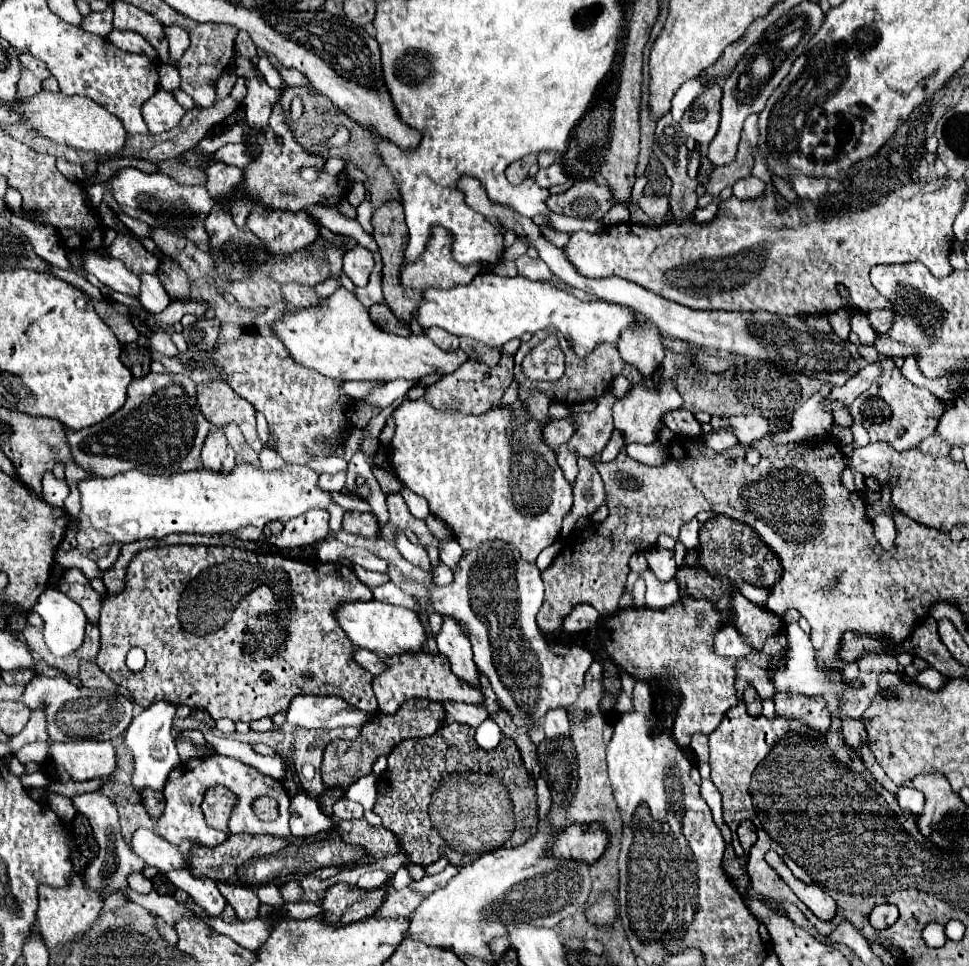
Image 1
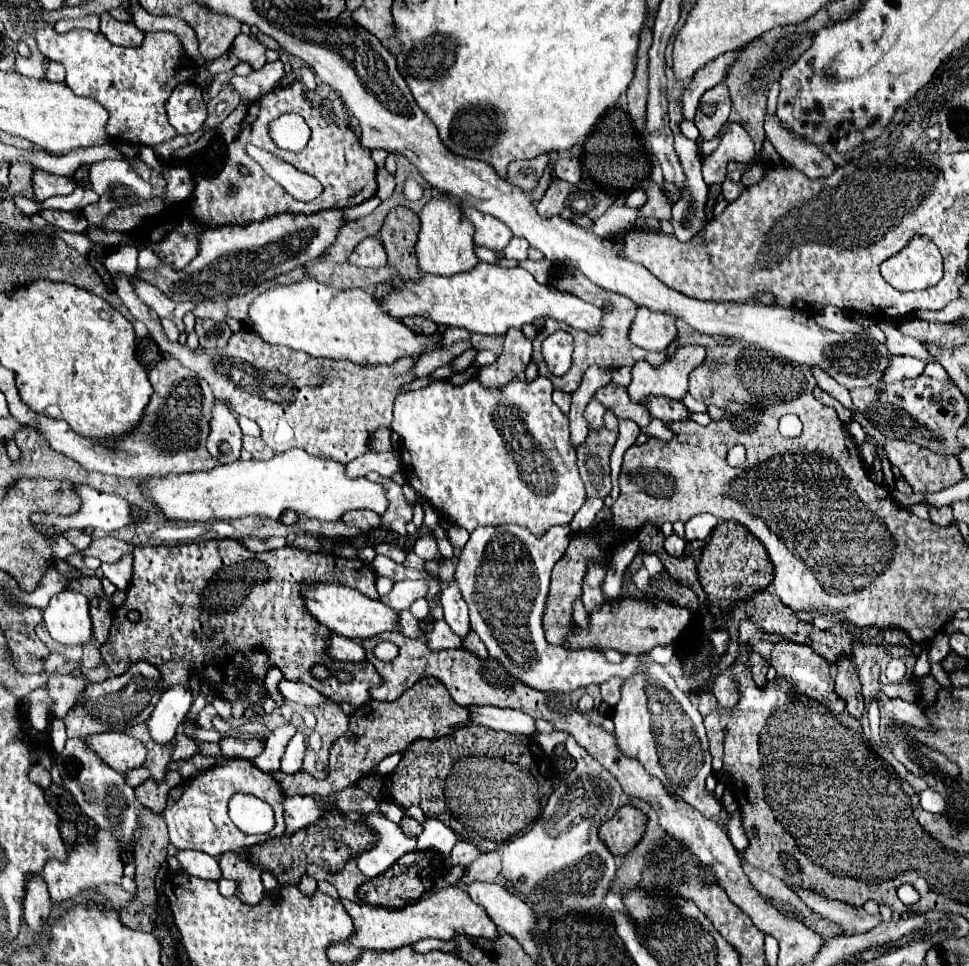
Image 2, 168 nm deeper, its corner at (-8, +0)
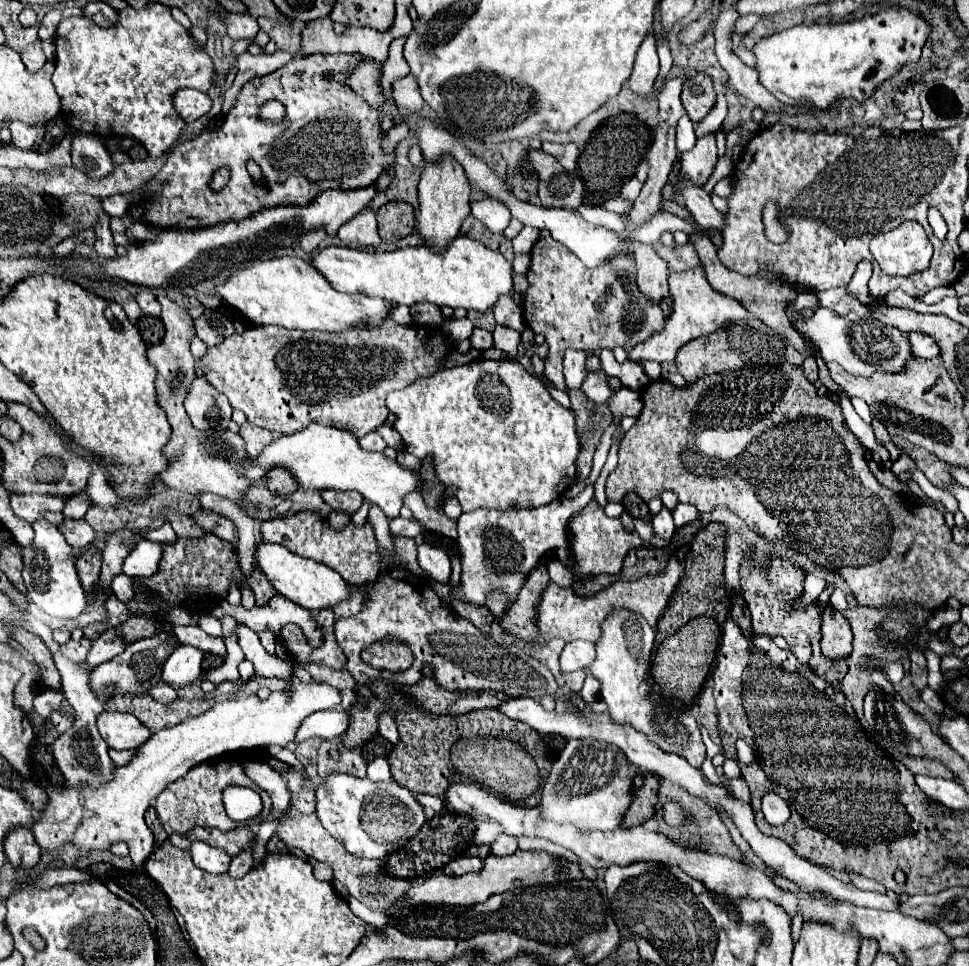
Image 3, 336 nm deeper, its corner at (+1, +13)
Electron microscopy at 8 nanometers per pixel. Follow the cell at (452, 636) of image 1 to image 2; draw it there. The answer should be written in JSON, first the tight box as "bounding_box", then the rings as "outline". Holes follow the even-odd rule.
{"bounding_box":[415,569,469,637],"outline":[[[425,569],[415,571],[415,577],[425,577],[425,579],[435,579],[441,587],[441,605],[445,609],[445,621],[449,627],[459,635],[465,637],[469,631],[469,615],[467,615],[467,605],[461,597],[461,591],[457,589],[457,581],[443,581],[439,575],[429,575]]]}

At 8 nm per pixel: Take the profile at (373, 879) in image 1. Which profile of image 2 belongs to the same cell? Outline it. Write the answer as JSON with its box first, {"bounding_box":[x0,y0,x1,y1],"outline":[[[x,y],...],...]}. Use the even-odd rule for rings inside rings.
{"bounding_box":[355,807,417,879],"outline":[[[379,807],[361,813],[359,821],[375,833],[375,845],[355,857],[357,867],[367,879],[373,879],[387,871],[399,857],[413,851],[417,845],[417,837],[405,835],[401,825],[385,819]]]}

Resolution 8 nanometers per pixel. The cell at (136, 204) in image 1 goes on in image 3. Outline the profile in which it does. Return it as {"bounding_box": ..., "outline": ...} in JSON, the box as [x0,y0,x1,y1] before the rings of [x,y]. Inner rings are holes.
{"bounding_box":[72,134,114,178],"outline":[[[88,134],[74,136],[72,142],[72,162],[90,178],[106,178],[114,172],[114,160],[108,154],[106,146]]]}

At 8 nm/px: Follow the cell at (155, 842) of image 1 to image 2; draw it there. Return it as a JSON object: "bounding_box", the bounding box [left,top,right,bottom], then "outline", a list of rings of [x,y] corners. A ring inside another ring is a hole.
{"bounding_box":[177,851,223,881],"outline":[[[179,851],[177,859],[183,865],[183,871],[187,871],[187,873],[199,877],[199,879],[219,881],[223,877],[217,859],[207,855],[207,853],[201,853],[201,851]]]}

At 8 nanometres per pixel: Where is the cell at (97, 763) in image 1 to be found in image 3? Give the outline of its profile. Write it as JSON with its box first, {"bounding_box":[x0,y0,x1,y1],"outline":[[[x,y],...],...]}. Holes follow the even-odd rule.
{"bounding_box":[96,712,152,750],"outline":[[[102,712],[96,726],[112,750],[138,748],[152,736],[152,732],[144,728],[136,716],[126,712]]]}

